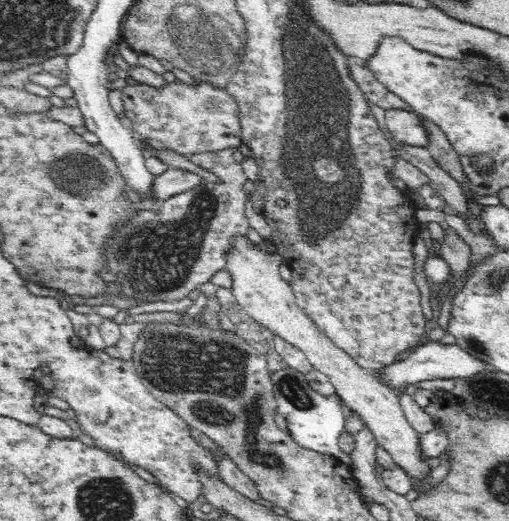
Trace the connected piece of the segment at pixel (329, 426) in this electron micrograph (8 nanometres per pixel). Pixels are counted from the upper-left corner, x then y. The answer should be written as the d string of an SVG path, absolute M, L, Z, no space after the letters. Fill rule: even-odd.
M287 367L285 371L275 371L271 375L273 385L275 385L275 399L277 399L277 412L285 417L289 423L288 432L301 447L328 455L342 462L346 467L352 469L353 458L351 454L339 449L339 437L345 431L346 413L341 403L335 398L329 399L319 395L309 387L305 377L300 372Z

